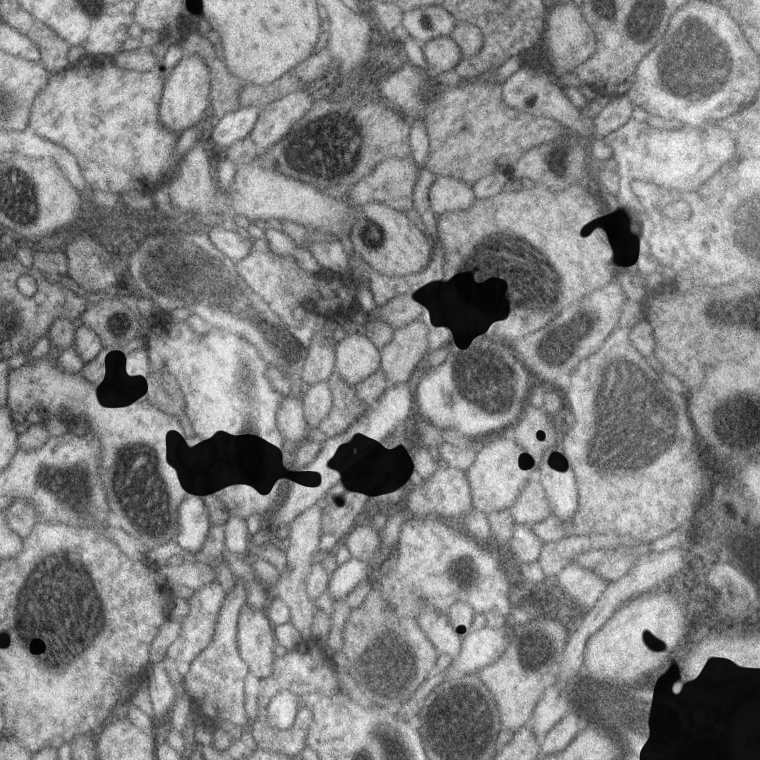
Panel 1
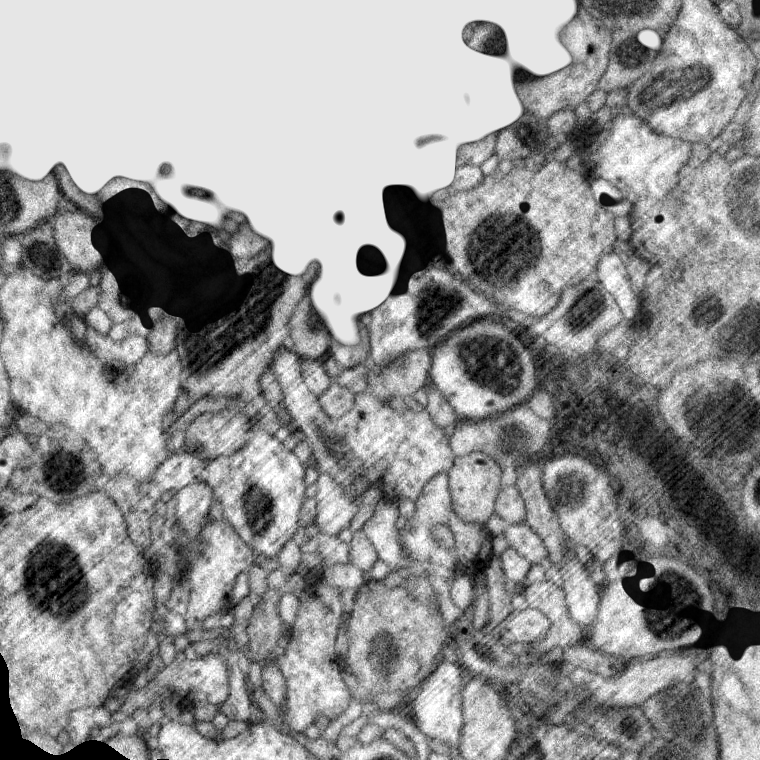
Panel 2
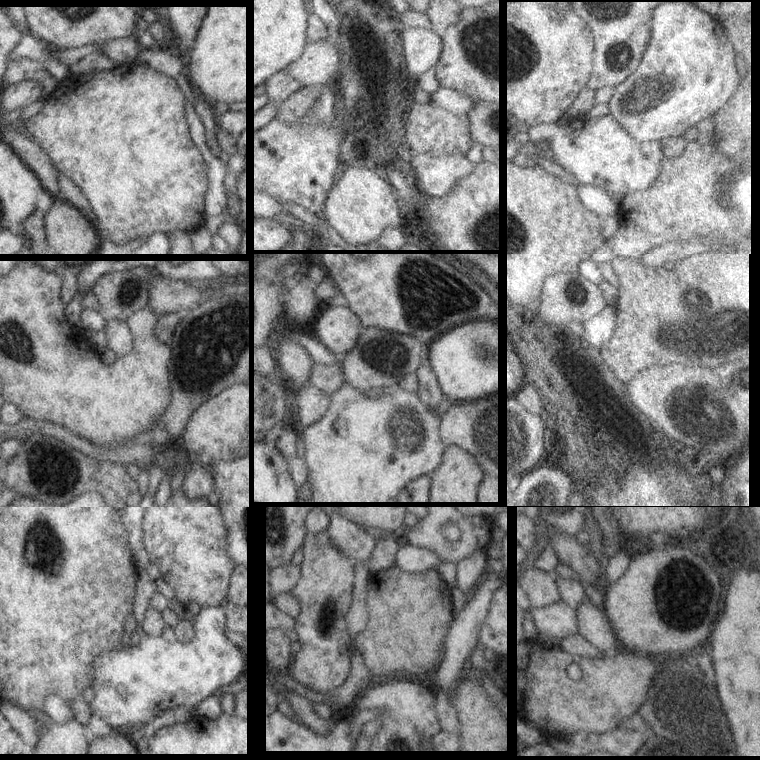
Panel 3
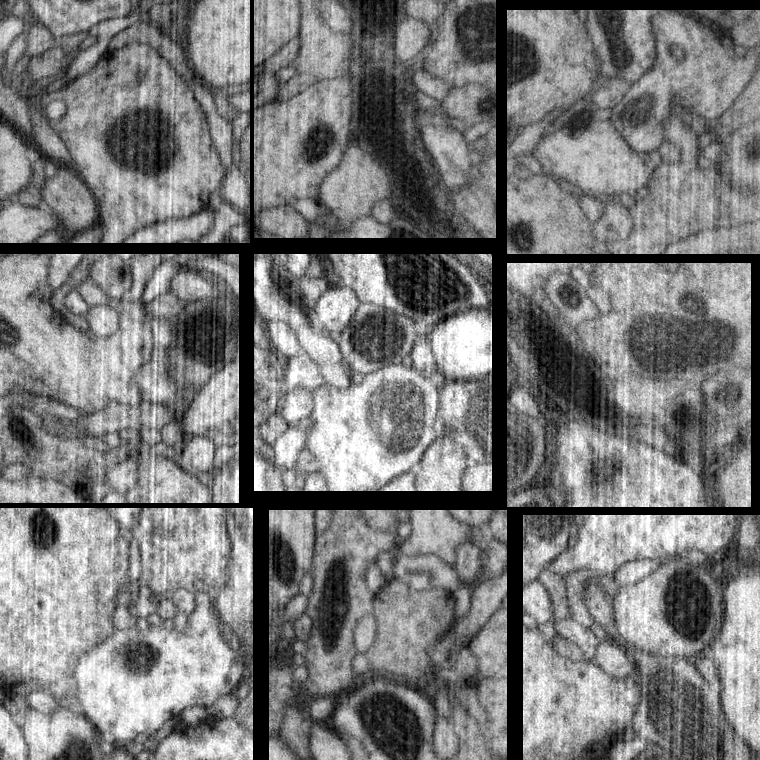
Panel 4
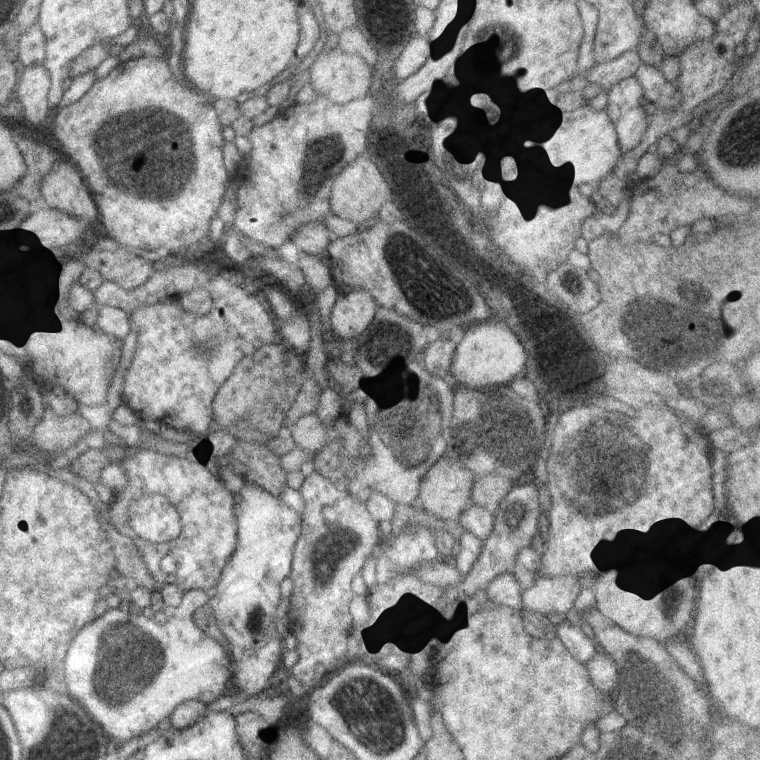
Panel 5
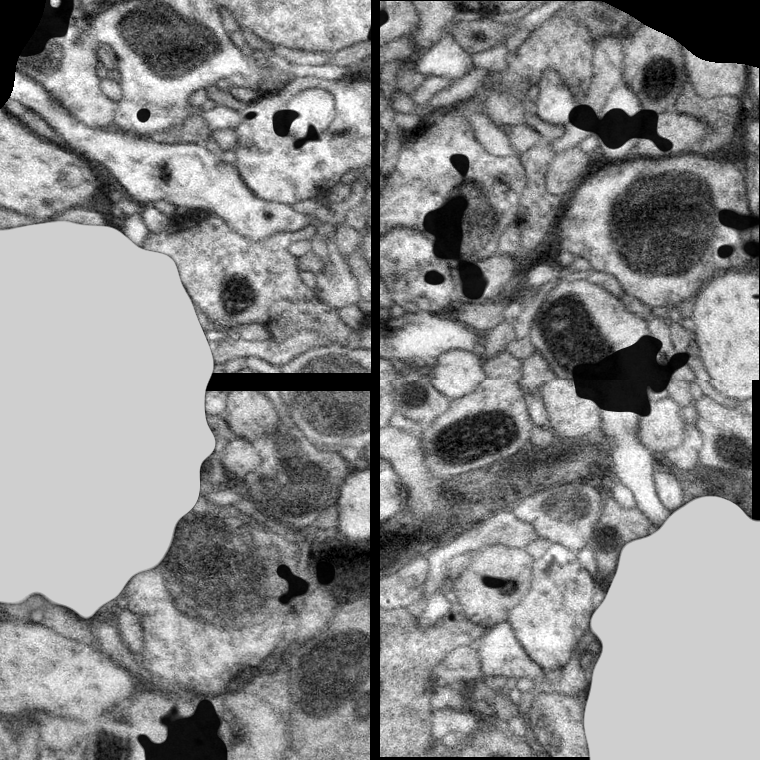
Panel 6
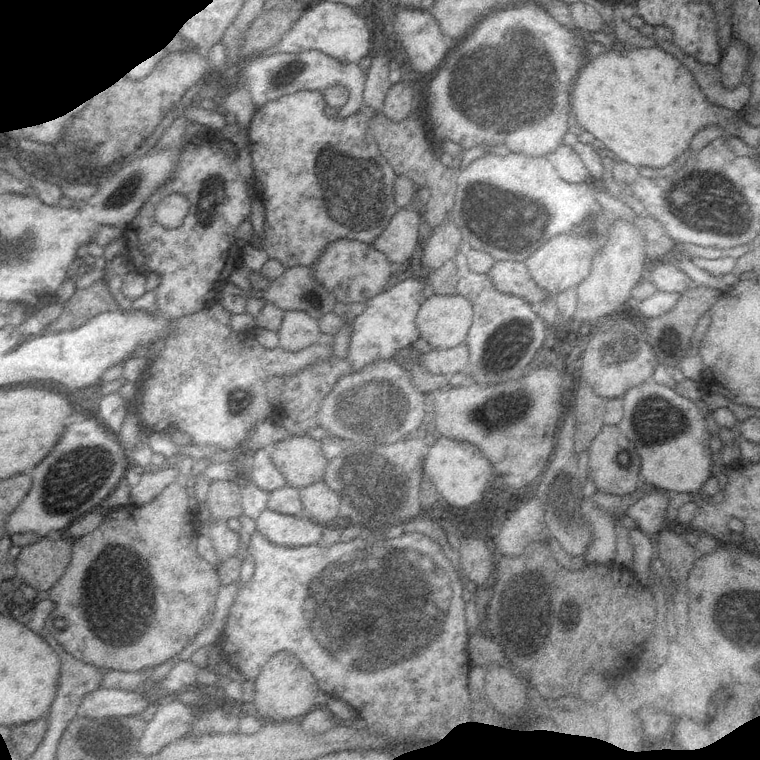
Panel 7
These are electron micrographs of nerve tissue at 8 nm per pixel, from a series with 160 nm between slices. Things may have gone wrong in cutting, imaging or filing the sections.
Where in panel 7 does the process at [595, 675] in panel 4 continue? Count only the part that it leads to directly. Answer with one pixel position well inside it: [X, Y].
[144, 558]

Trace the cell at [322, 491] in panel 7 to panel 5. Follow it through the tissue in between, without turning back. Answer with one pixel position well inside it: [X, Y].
[489, 490]

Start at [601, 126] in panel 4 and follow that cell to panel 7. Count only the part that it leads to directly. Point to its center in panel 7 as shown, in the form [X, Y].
[669, 435]

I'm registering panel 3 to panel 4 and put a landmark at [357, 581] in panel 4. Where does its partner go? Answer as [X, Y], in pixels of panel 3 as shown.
[354, 569]

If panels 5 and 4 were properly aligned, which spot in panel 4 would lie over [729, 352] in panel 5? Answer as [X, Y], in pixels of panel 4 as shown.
[720, 361]

